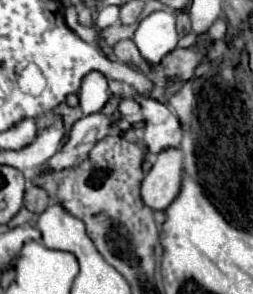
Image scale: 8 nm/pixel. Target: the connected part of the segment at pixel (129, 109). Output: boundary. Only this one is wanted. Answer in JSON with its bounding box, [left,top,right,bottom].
[119,96,141,116]

